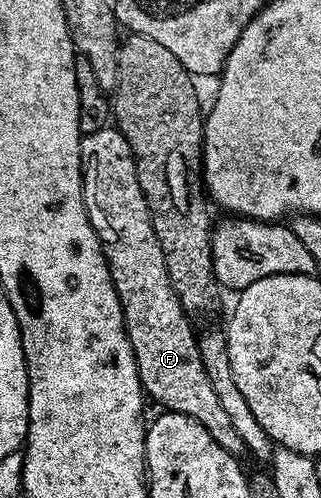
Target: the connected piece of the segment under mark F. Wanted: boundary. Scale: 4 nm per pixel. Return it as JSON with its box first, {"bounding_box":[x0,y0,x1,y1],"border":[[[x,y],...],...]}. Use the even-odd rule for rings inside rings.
{"bounding_box":[80,127,248,458],"border":[[[109,127],[81,136],[80,171],[84,179],[84,206],[100,240],[120,300],[124,330],[128,332],[134,351],[140,388],[161,405],[161,410],[185,413],[210,431],[210,439],[214,439],[218,447],[234,458],[243,458],[248,448],[238,436],[230,414],[218,400],[210,384],[210,375],[206,375],[197,330],[192,330],[189,314],[185,313],[170,283],[166,259],[158,235],[154,235],[154,223],[142,187],[138,187],[134,155],[119,129]]]}

